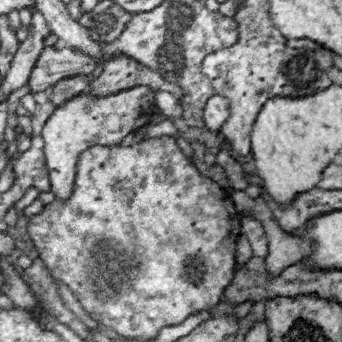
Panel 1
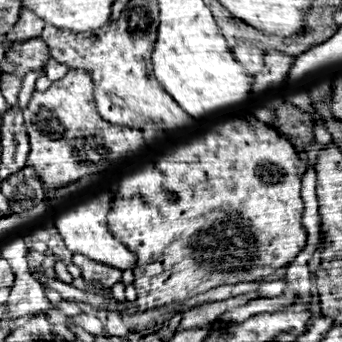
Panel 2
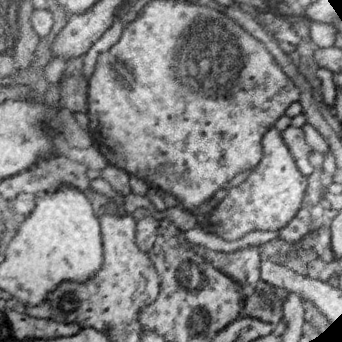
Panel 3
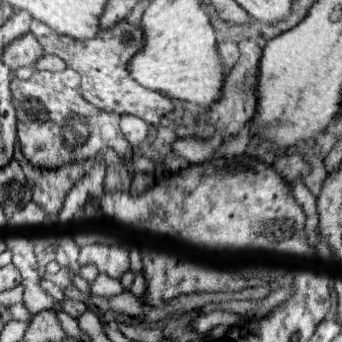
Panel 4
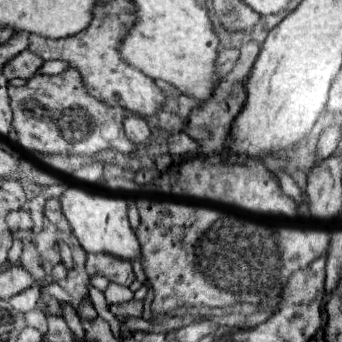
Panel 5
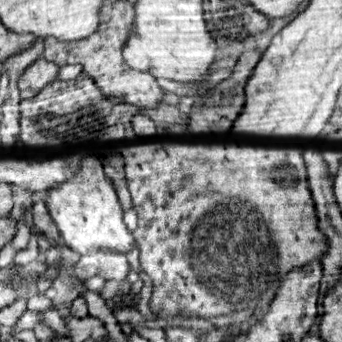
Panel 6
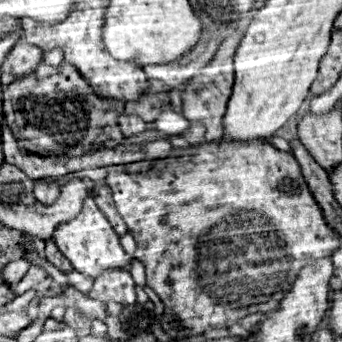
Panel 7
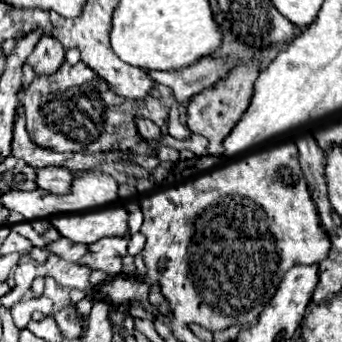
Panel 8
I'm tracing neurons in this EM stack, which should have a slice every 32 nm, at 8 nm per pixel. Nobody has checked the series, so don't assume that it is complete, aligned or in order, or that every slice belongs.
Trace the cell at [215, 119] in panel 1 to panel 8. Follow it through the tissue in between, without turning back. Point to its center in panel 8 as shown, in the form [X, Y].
[147, 129]

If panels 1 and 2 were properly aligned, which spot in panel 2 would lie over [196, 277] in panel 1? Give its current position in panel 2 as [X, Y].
[274, 173]

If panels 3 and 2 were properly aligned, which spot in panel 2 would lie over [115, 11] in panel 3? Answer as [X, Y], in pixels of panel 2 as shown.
[323, 206]

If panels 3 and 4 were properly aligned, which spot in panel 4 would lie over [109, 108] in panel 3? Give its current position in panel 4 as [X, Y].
[256, 193]

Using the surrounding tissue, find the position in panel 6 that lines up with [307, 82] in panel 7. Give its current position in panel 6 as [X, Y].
[325, 115]

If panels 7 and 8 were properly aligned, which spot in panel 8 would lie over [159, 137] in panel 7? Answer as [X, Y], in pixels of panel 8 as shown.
[172, 144]

